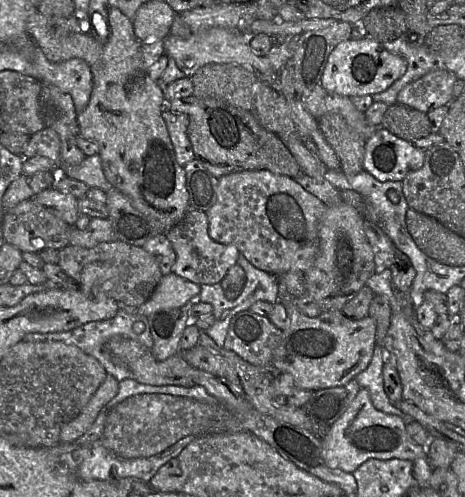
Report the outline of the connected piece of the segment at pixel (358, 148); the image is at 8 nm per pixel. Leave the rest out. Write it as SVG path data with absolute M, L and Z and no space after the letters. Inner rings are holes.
M328 113L317 121L325 139L340 161L341 171L348 176L364 171L366 140L339 114Z

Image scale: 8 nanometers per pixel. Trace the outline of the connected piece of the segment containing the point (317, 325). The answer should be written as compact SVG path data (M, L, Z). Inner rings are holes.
M280 285L279 302L287 310L289 326L282 330L273 351L272 367L289 373L295 385L305 390L341 386L365 370L376 346L375 320L370 315L355 320L338 310L323 311L317 317L309 317L297 307L295 298Z

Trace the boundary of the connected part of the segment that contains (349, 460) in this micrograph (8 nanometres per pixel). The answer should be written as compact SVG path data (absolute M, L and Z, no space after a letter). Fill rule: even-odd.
M360 387L357 395L345 412L329 427L322 442L324 463L348 473L355 471L368 459L388 460L392 458L414 461L427 457L426 446L412 442L406 432L405 420L393 414L377 410L370 399L369 391Z

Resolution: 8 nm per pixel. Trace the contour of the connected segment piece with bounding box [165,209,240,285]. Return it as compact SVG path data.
M189 209L183 219L165 234L176 254L172 272L188 281L199 285L217 284L237 263L240 252L236 246L218 243L209 236L206 212Z

